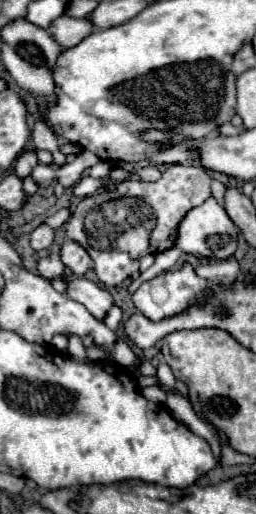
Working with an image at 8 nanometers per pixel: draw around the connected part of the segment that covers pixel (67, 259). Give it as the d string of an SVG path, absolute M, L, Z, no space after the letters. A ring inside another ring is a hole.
M67 240L61 246L61 262L73 270L75 276L85 276L87 270L93 268L93 260L89 258L89 254L85 252L85 248L81 248L79 244Z

